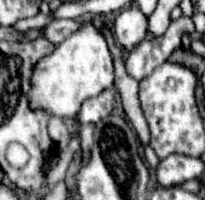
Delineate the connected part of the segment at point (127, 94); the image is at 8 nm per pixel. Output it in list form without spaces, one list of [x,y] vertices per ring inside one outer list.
[[[94,19],[94,25],[100,27],[108,39],[108,45],[110,45],[110,51],[112,51],[112,57],[114,57],[114,85],[122,97],[122,105],[124,105],[124,111],[126,111],[126,117],[128,121],[134,125],[142,145],[146,145],[150,141],[150,131],[148,131],[148,125],[146,125],[146,119],[142,115],[142,109],[140,109],[140,101],[138,101],[138,81],[134,81],[132,77],[128,77],[128,73],[124,71],[124,59],[122,59],[122,51],[114,45],[114,37],[112,33],[104,27],[104,23],[100,19]]]

